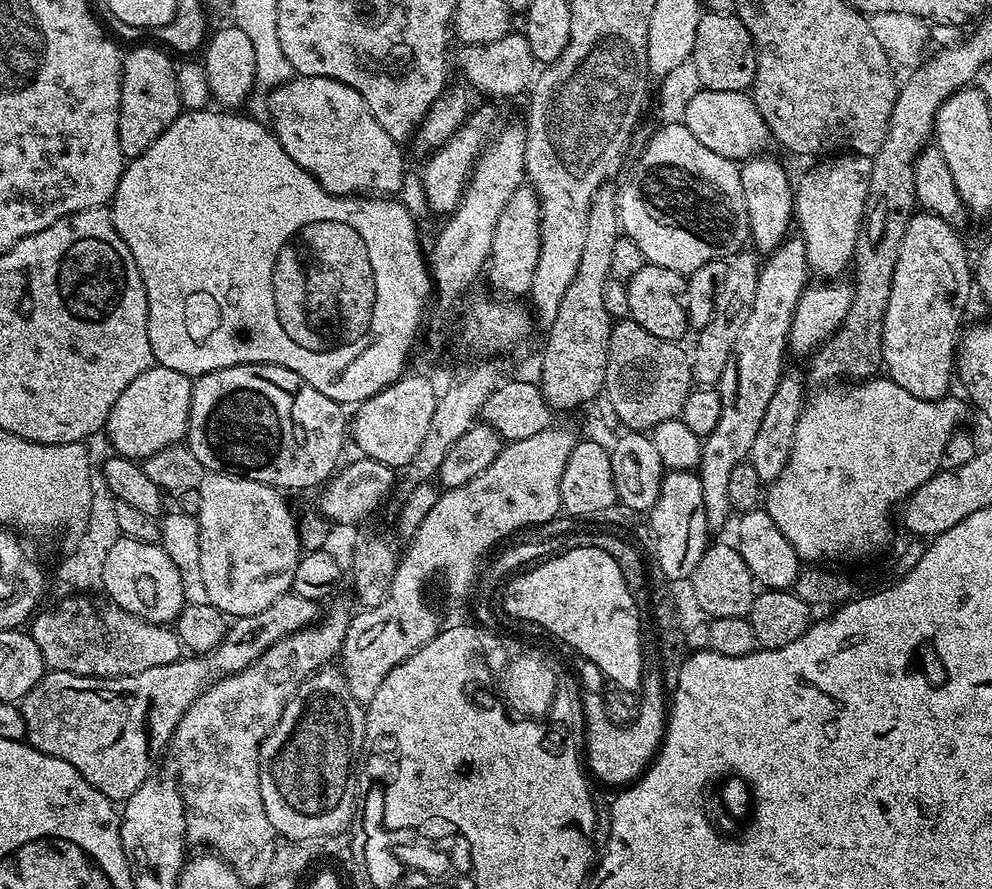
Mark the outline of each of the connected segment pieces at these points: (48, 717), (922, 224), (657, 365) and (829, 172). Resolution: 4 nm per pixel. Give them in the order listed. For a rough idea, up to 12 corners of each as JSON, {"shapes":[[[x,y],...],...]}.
{"shapes":[[[297,592],[215,650],[133,676],[45,671],[27,743],[109,802],[150,779],[152,731],[321,619]],[[917,211],[882,322],[887,379],[954,384],[974,292],[960,235]],[[613,323],[602,395],[625,429],[679,417],[684,346]],[[871,157],[817,161],[793,195],[809,271],[855,257]]]}

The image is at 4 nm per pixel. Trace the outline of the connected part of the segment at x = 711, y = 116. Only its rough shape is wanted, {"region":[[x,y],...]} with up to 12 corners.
{"region":[[701,88],[683,124],[714,154],[763,153],[770,133],[748,92]]}

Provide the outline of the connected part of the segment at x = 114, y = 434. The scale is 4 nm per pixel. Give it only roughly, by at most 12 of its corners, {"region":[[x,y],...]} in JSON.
{"region":[[138,374],[108,415],[111,451],[143,462],[188,435],[193,377]]}

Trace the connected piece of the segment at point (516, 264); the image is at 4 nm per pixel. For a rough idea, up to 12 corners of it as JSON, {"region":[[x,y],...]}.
{"region":[[525,182],[507,200],[486,276],[511,295],[532,289],[540,199]]}

